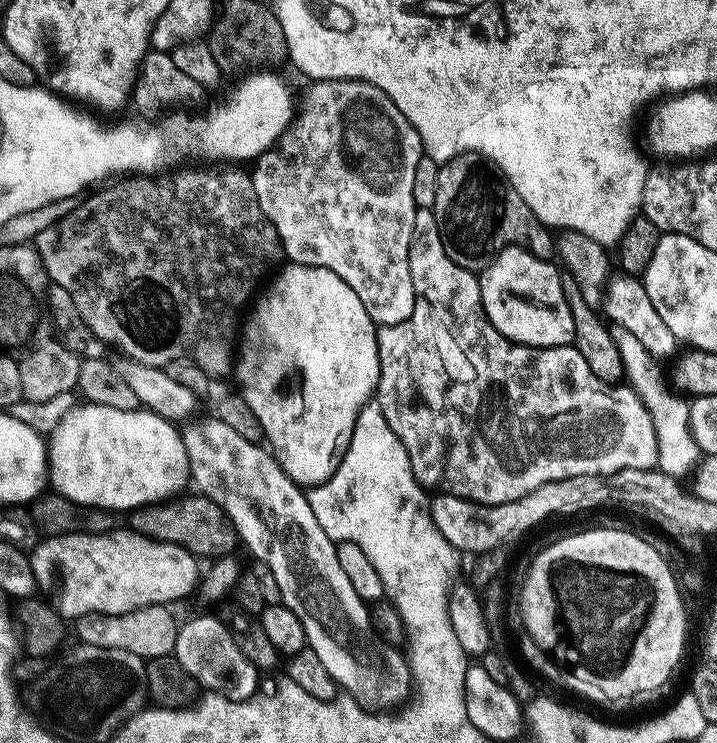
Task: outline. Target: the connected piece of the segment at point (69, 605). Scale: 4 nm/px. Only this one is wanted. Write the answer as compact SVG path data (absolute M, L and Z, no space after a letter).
M131 530L123 531L50 536L31 549L35 587L45 592L47 603L59 616L75 618L91 612L122 614L151 604L168 606L171 600L197 591L202 575L202 568L196 565L197 557L173 544L163 544Z

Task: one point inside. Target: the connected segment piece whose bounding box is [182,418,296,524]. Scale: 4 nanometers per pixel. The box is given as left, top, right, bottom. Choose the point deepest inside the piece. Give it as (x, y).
(220, 462)

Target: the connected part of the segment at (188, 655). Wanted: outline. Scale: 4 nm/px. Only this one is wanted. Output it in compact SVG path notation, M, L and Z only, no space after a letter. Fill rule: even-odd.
M196 616L185 624L181 623L176 633L174 658L196 679L201 689L208 688L204 690L224 696L227 700L249 700L257 690L258 669L248 661L246 654L242 654L242 650L238 650L238 642L234 642L231 627L216 616Z

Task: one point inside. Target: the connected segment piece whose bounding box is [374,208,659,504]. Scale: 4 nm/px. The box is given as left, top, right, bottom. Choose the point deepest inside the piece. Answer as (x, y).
(483, 418)

